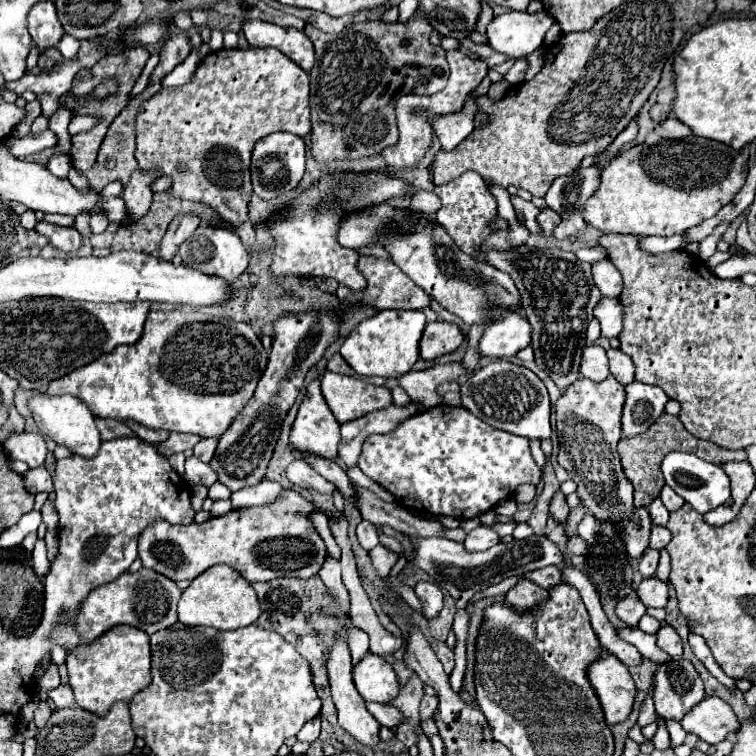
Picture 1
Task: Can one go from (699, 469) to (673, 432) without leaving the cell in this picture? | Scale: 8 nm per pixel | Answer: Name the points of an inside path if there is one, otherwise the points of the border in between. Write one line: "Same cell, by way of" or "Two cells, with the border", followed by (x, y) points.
Two cells, with the border (665, 484), (661, 464), (668, 453), (692, 452), (694, 455), (704, 459), (704, 461), (720, 465)

